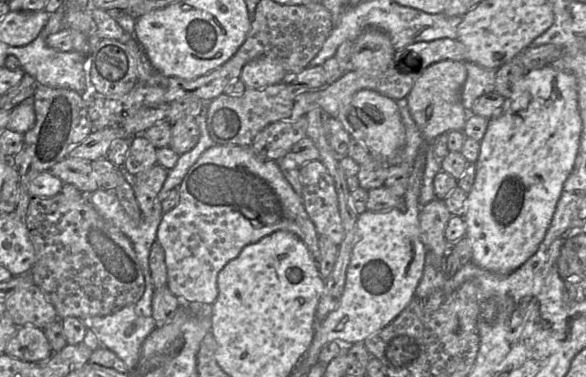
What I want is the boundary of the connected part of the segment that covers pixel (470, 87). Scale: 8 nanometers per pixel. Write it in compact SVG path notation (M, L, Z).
M464 62L467 78L461 92L464 108L471 113L473 103L479 97L495 91L496 70L484 68L476 63Z

